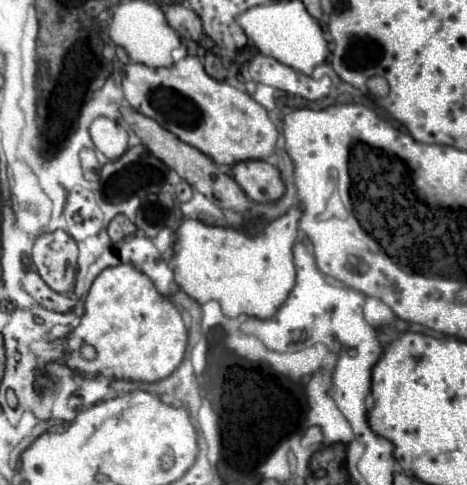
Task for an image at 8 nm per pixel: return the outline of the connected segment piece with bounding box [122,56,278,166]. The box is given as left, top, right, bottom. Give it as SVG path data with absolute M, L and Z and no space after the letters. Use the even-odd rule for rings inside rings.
M186 56L170 68L148 68L130 62L124 66L122 88L132 108L144 112L144 116L152 116L162 128L168 128L168 132L192 144L216 164L266 160L274 152L278 130L268 112L250 94L208 76L196 56Z

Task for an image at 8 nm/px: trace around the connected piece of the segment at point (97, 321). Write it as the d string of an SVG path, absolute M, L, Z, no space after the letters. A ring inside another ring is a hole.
M120 264L114 268L106 268L98 274L98 278L92 282L92 288L86 296L84 304L84 316L76 328L72 328L66 334L66 352L64 362L70 370L82 372L86 376L106 376L114 380L138 380L138 382L158 382L166 376L170 376L182 362L186 352L186 328L184 320L180 318L180 312L170 300L164 300L164 296L156 290L154 282L150 282L142 272L136 272L130 264ZM90 344L96 348L94 360L84 360L80 356L80 346Z

